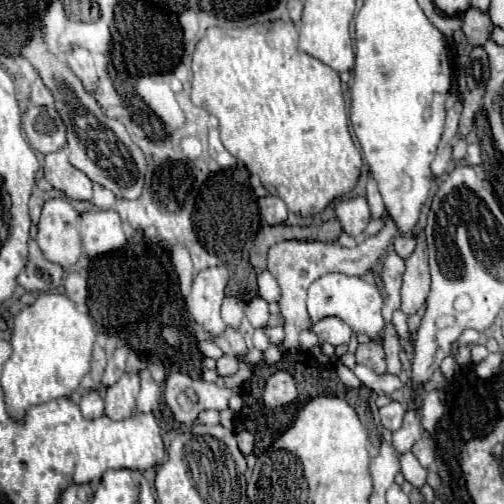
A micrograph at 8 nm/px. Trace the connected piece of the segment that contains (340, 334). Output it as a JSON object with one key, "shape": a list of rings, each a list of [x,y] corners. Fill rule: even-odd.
{"shape":[[[323,318],[317,324],[313,324],[313,332],[319,336],[321,342],[329,342],[333,346],[347,344],[353,330],[339,318]]]}

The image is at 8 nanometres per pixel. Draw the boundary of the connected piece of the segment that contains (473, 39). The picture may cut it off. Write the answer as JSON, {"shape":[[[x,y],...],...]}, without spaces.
{"shape":[[[469,8],[463,14],[463,32],[471,46],[483,46],[489,40],[491,30],[493,30],[493,22],[489,14],[483,14],[475,8]]]}

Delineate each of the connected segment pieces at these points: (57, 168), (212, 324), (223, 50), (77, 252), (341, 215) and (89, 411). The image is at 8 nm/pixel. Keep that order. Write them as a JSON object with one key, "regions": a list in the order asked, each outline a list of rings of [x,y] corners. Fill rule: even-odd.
{"regions":[[[[57,150],[45,156],[45,178],[55,190],[63,192],[71,200],[91,202],[93,198],[91,180],[69,162],[67,150]]],[[[225,266],[205,268],[193,280],[191,294],[187,296],[187,310],[193,320],[211,336],[219,336],[225,332],[225,324],[221,320],[221,302],[225,298],[229,272]]],[[[269,22],[269,24],[253,24],[249,28],[209,28],[203,36],[203,40],[197,44],[195,52],[193,52],[193,88],[191,88],[191,102],[195,106],[205,108],[209,114],[219,118],[219,130],[221,130],[221,142],[223,146],[239,160],[243,160],[243,164],[247,166],[247,170],[251,174],[257,174],[261,184],[267,188],[267,192],[271,196],[279,196],[283,198],[283,202],[287,204],[289,212],[293,212],[295,216],[315,216],[319,212],[323,212],[335,198],[347,194],[349,190],[355,188],[359,176],[361,176],[361,168],[363,168],[363,160],[359,150],[353,144],[353,138],[349,134],[349,124],[347,124],[347,112],[345,112],[345,98],[343,98],[343,90],[341,90],[341,80],[339,74],[329,68],[327,64],[323,64],[321,60],[299,52],[297,50],[297,28],[293,22]]],[[[51,198],[45,202],[37,244],[43,256],[63,268],[73,266],[81,256],[81,234],[77,228],[79,214],[73,210],[67,198]]],[[[351,198],[343,200],[337,204],[337,220],[343,226],[343,232],[357,238],[363,234],[367,222],[371,220],[369,216],[369,206],[365,198]]],[[[95,390],[81,398],[79,408],[81,408],[81,414],[83,414],[87,420],[93,420],[93,418],[103,416],[103,410],[105,410],[105,408],[103,408],[103,398],[101,398],[99,392],[95,392]]]]}

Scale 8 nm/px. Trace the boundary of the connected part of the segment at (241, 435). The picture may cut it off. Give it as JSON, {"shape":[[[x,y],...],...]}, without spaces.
{"shape":[[[247,430],[237,432],[237,444],[239,444],[239,450],[243,452],[243,456],[253,452],[253,436]]]}

